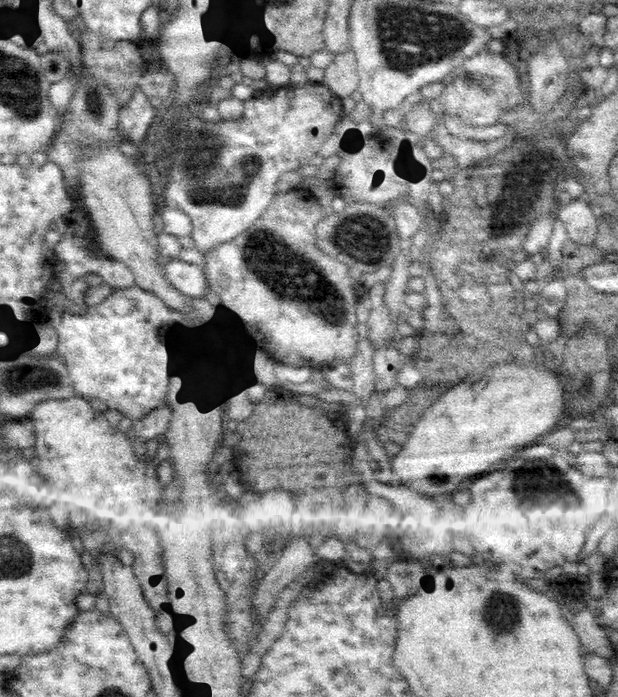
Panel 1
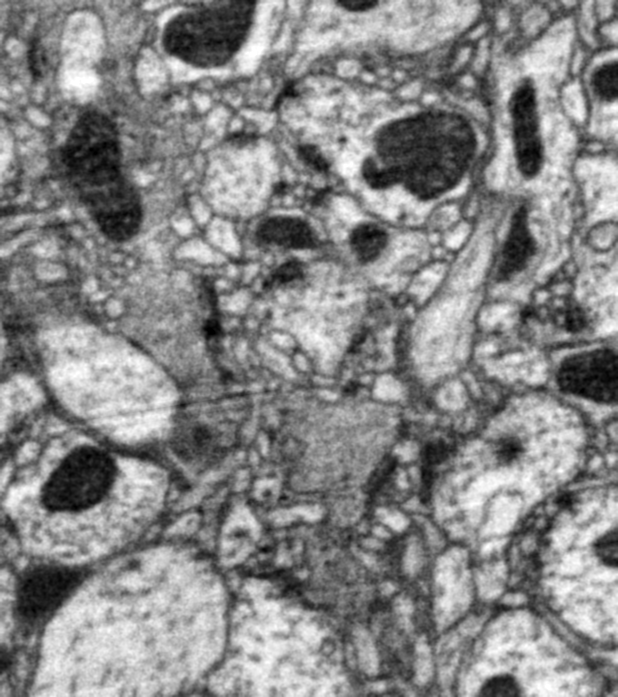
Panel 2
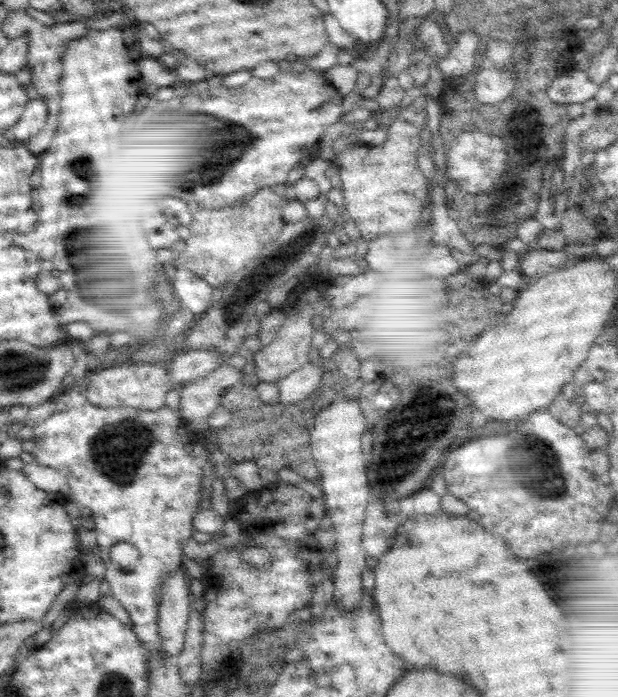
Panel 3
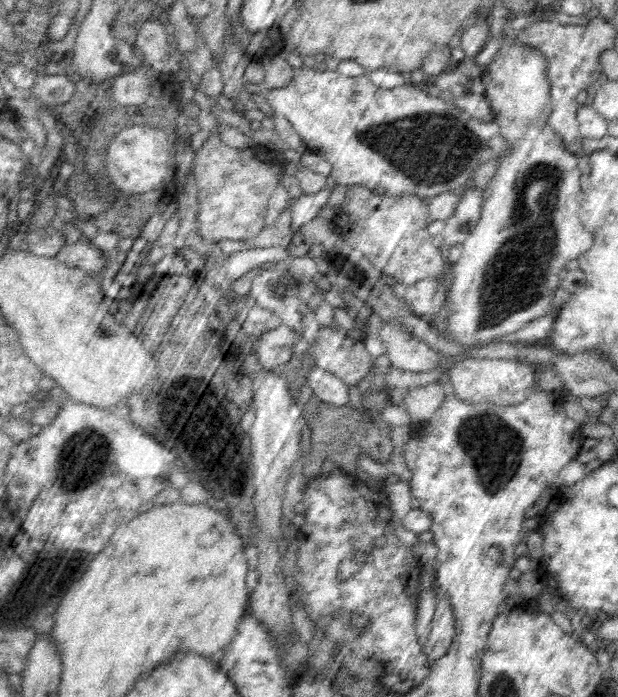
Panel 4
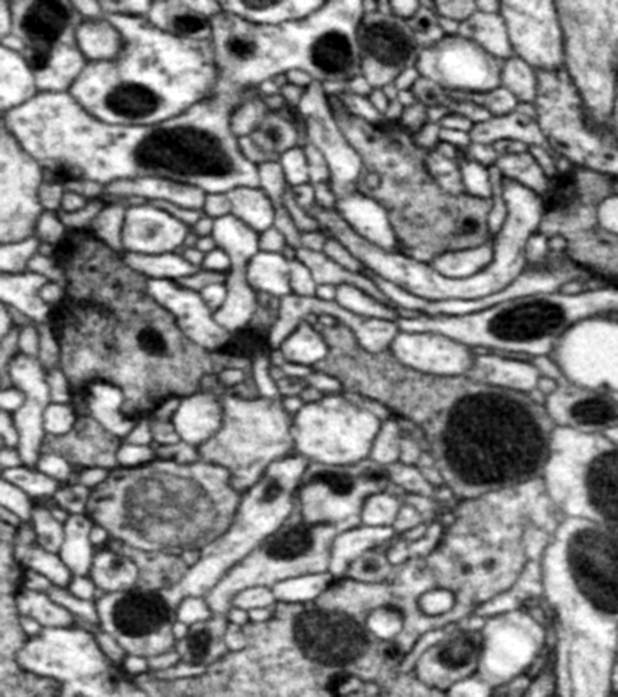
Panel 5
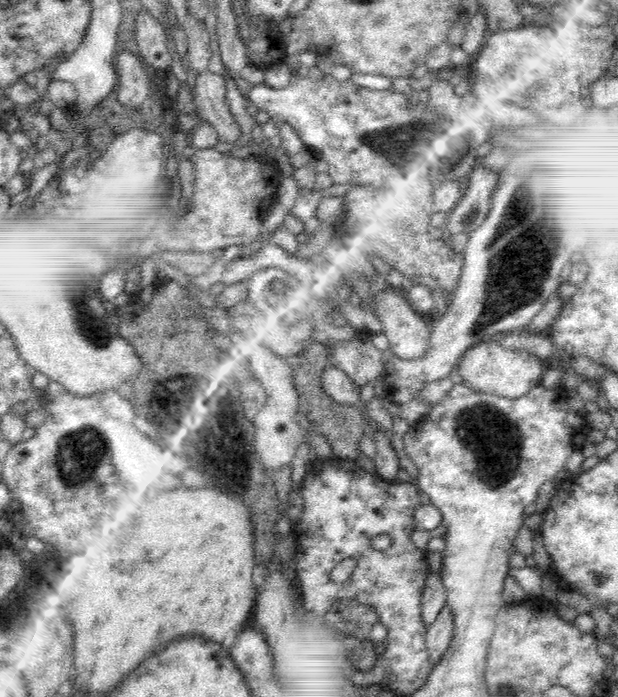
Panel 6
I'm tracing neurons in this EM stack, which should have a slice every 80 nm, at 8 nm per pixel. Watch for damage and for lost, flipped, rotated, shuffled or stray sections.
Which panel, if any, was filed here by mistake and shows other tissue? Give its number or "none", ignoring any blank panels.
5

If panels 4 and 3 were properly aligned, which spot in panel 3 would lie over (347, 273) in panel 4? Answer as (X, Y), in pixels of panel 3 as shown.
(270, 273)

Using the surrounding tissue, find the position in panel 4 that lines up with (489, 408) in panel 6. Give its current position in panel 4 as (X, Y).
(486, 412)

